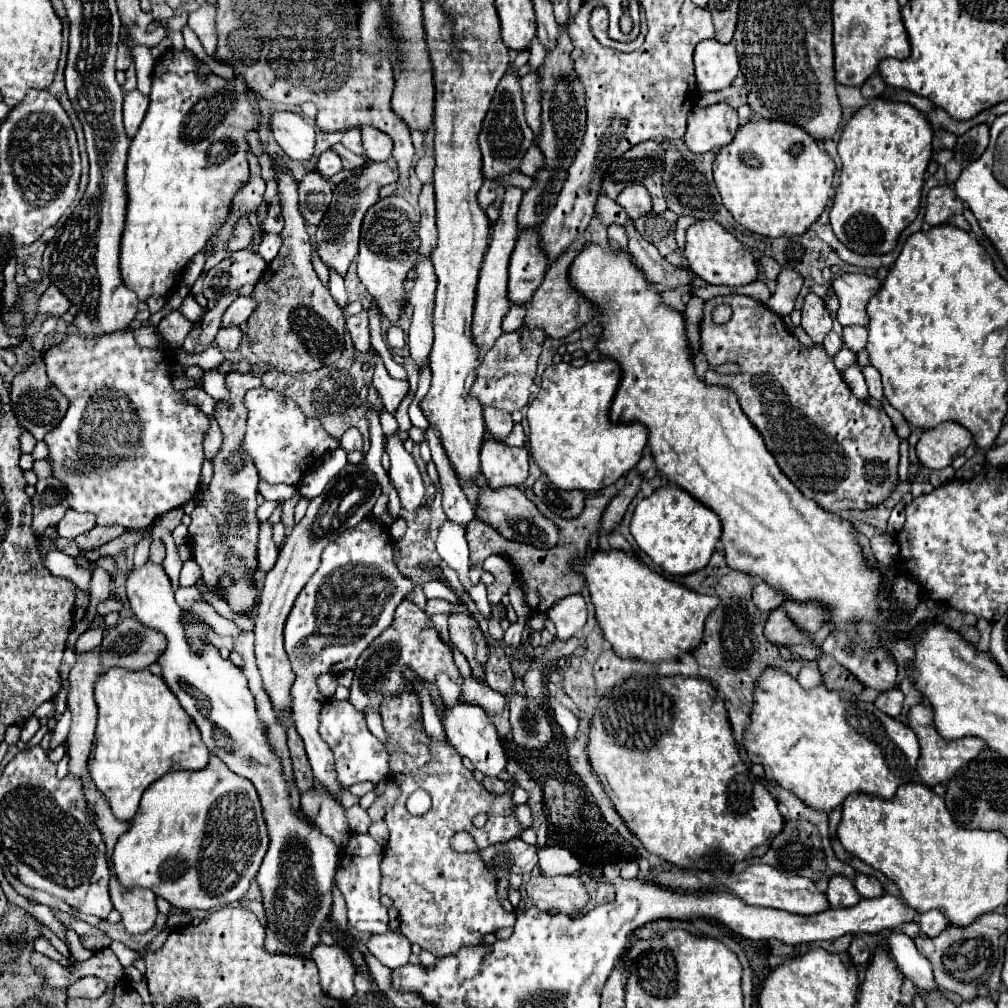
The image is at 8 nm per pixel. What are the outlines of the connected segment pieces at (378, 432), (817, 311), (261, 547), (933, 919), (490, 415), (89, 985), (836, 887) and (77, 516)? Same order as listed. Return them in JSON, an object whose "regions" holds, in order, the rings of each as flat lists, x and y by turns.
{"regions":[[[367,405,365,417,367,417,367,421,369,421,369,433,371,433,371,449,369,449,369,453,365,455,365,465,367,465,369,471,375,473,377,481,381,483,383,491,387,493,387,497,389,497,389,513,397,515,401,503,399,503,397,491,395,491,393,485,391,485,391,479,389,479,387,471,381,467,381,455,383,455,383,429,381,429,381,423,379,423,379,413,373,411,371,405]],[[807,293,803,307,801,307,801,327,805,329,805,333,813,339,813,343,821,343,823,337,831,331,833,321,829,311,825,309,825,303,821,297,817,297,815,293]],[[269,521,259,523,259,541,257,541,257,553,259,553,259,569,267,573,277,559,277,547,273,543,273,525]],[[927,911,919,917,919,927,929,937,937,937,947,925,947,917,941,911]],[[485,407,483,415,485,415,485,425,491,429,491,437,493,439,503,441,511,433,511,429,513,429,511,413,495,411,495,407]],[[83,977,77,983,73,983,67,989,69,997,89,997,89,999,97,999,103,995,103,991,107,989,107,985,103,985,103,979,95,979,95,977]],[[835,875,829,879,829,887,827,887,827,901,829,901,829,907,853,907,855,903,861,901,861,895,855,891,855,885,853,881,841,877,841,875]],[[69,509,65,513,65,517,59,521,57,531,59,531,59,537,63,537,63,539,75,539,77,535,91,531,95,525,97,525,95,523,95,515,91,515,91,513,77,513,77,511]]]}

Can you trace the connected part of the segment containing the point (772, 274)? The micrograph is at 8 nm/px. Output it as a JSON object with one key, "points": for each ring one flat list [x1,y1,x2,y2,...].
{"points":[[761,255,759,263,763,265,763,271,765,271,765,275,767,275,769,279,775,279,775,277,777,277,777,273,779,273,779,269,781,269,777,261,769,259,769,255]]}

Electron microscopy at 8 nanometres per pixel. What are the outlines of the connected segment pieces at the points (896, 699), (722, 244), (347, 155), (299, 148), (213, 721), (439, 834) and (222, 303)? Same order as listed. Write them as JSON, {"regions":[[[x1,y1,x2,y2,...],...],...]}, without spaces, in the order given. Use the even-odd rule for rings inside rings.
{"regions":[[[891,689,891,691,885,691,877,697,875,701,875,707,891,717,897,717,901,713,901,705,903,705,903,693,899,689]],[[697,221,687,229,687,245,685,255,689,259,691,271,699,275,709,285,725,285,725,287,741,287,749,285,757,279,759,267,749,247,739,243,729,231,725,231,715,221]],[[337,143,333,149,343,157,343,167,345,169,361,169,365,165,365,157,363,155,357,155,357,153,347,151,341,143]],[[275,113,271,119,273,135,289,159,315,159,315,127,297,113]],[[147,559,141,569,129,571,125,589,135,617,143,625,159,629,167,635,167,651,159,657,157,663,163,669,165,683,175,693,181,707,195,721,203,743,233,773,249,779,259,793,269,829,269,849,259,867,259,875,255,877,267,915,263,943,265,949,269,953,311,957,313,947,319,945,321,925,331,915,339,849,335,853,335,843,331,843,327,835,321,835,321,831,311,823,311,819,307,819,307,815,303,815,301,809,291,807,281,757,269,743,267,725,263,725,263,721,257,717,255,697,247,687,247,677,243,671,231,661,225,661,213,645,209,645,203,655,189,651,181,623,183,609,175,603,171,581,163,567],[287,893,293,893,295,899,291,901]],[[401,691,395,697,383,697,379,711,387,733,385,747,391,761,391,781,401,789,399,799,385,815,389,841,383,851,383,879,379,889,393,899,401,915,399,931,411,943,419,943,435,957,453,955,463,945,479,945,485,933,515,925,515,915,501,907,497,879,493,873,487,873,479,851,455,853,449,847,449,839,457,831,467,831,473,835,477,847,485,849,521,837,521,823,513,815,515,803,511,799,517,783,511,781,511,787,501,795,489,793,483,783,463,767,461,755,449,743,425,733,421,705,415,693],[415,789,425,789,431,795,431,809,423,815,411,815,405,809,405,801],[477,813,487,815,487,823,481,829,473,825]],[[233,291,231,295,225,295,223,299,217,301,217,305,215,305,213,309,207,311,207,317,205,317,203,323,201,323,201,335,199,335,199,339,197,339,199,345,207,345,207,343,211,343,211,341,215,339,217,331,221,329,221,317,223,317,223,313,227,311,229,303,231,303,237,295,239,295,239,291]]]}

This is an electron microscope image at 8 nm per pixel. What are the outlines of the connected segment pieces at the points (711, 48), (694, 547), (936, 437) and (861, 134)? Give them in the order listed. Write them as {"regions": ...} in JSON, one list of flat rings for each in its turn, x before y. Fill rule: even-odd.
{"regions":[[[715,39,703,41,695,47,695,75,697,75,697,89,699,91,719,91,733,83,739,73,739,57,733,45,723,45]],[[665,485,635,507,629,531,635,537,637,545,665,573,689,575,709,563,721,537,721,521,711,509,693,499,685,489]],[[941,423,935,429,927,429,917,443,917,457,929,469,949,467,957,455,973,443,973,435,959,423]],[[873,99,851,117,839,141,843,167,829,211,831,227,849,251,883,255,895,249,901,231,917,217,931,153,933,129,927,117,907,103]]]}

